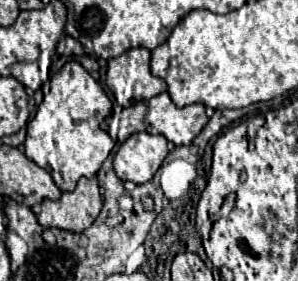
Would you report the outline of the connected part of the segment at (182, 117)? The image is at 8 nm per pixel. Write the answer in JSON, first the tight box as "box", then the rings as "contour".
{"box":[147,92,209,146],"contour":[[[167,92],[151,98],[147,106],[147,132],[161,134],[175,146],[189,146],[209,120],[203,104],[177,108]]]}

